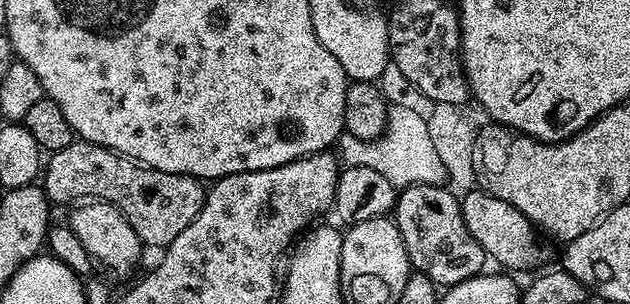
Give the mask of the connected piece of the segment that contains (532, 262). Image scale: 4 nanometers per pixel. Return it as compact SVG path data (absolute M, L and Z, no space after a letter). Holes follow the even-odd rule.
M480 189L470 191L460 200L461 216L471 237L475 237L475 241L479 241L479 245L492 262L494 259L495 262L502 263L505 266L502 268L513 273L533 270L536 272L546 266L544 263L549 259L550 240L543 237L542 232L526 215L519 213L511 205L507 205L507 201L499 201L499 197L488 195ZM536 267L541 268L536 269Z

